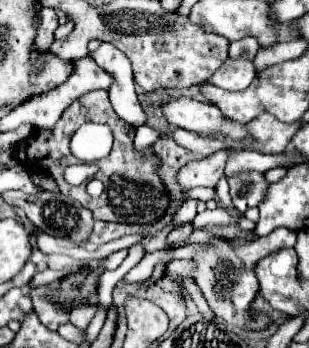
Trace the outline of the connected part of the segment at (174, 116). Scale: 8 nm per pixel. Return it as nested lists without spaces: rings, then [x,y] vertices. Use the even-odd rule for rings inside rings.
[[[171,96],[161,102],[161,110],[169,124],[185,128],[195,134],[223,132],[231,140],[241,140],[247,136],[247,132],[241,124],[225,120],[223,114],[215,106],[203,104],[189,96]]]

